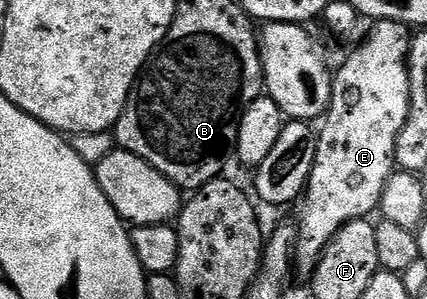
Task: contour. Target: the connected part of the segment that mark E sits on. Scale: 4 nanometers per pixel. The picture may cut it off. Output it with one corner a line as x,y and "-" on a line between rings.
389,19
373,22
364,44
341,65
335,68
332,81
332,100
318,127
314,169
308,178
300,207
300,223
296,227
294,271
298,276
310,277
320,263
320,256
347,223
368,219
371,211
380,206
382,189
396,167
396,138
406,125
410,109
410,81
408,80
408,40
410,31
403,23

